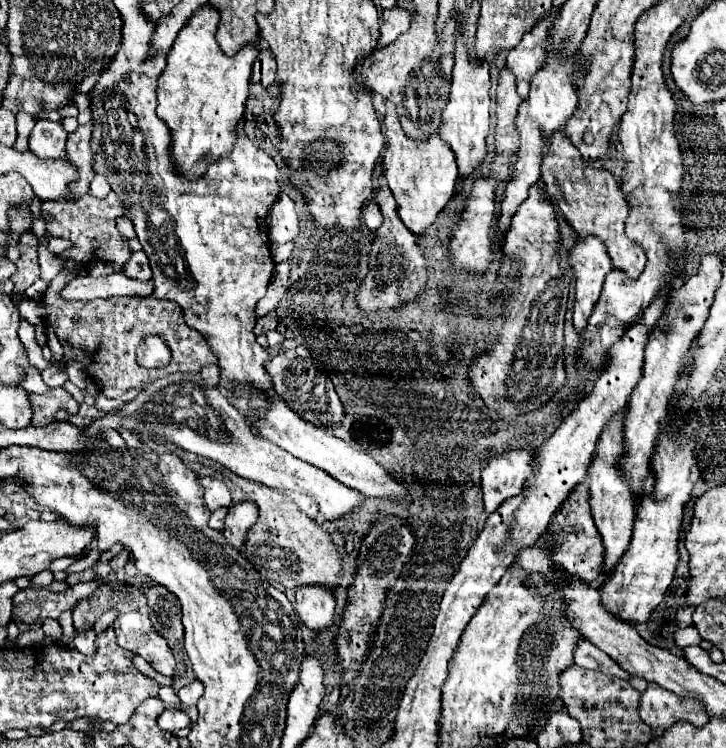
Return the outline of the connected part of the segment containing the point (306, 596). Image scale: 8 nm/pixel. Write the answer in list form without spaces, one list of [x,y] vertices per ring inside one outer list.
[[[298,588],[296,590],[296,612],[306,628],[316,630],[316,632],[328,630],[334,624],[334,610],[336,610],[336,602],[332,596],[328,596],[328,592],[320,592],[320,588]]]

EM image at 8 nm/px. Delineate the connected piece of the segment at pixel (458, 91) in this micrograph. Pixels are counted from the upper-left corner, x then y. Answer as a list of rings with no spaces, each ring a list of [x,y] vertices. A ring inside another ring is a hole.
[[[456,44],[454,52],[454,72],[452,72],[452,90],[450,102],[444,110],[444,128],[440,130],[440,138],[454,150],[458,162],[458,184],[470,178],[476,170],[482,168],[484,158],[488,154],[486,138],[490,134],[490,74],[488,62],[470,62],[464,44]]]

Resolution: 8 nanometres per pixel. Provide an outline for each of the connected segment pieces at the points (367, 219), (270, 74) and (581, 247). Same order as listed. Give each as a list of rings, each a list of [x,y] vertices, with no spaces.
[[[376,202],[366,204],[366,208],[364,208],[364,224],[368,226],[368,230],[372,234],[376,234],[376,230],[382,226],[382,214],[380,214],[380,208],[378,208]]]
[[[262,50],[258,54],[250,80],[252,84],[260,84],[262,88],[270,88],[276,82],[276,60],[270,50]]]
[[[590,236],[588,240],[580,240],[578,244],[572,248],[570,252],[570,266],[574,270],[574,278],[576,278],[576,300],[574,300],[574,328],[580,332],[588,326],[588,318],[594,310],[594,304],[600,298],[602,292],[602,284],[606,280],[606,274],[612,270],[608,254],[604,244],[600,244],[600,240],[596,240],[596,236]]]

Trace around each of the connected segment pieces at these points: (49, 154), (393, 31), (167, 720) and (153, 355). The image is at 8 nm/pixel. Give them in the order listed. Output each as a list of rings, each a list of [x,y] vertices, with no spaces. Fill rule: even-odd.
[[[36,120],[30,134],[30,150],[40,160],[64,160],[68,134],[58,122]]]
[[[394,6],[392,10],[384,10],[382,28],[380,28],[384,44],[390,44],[392,40],[396,40],[396,36],[406,32],[410,28],[410,22],[412,22],[412,14],[400,6]]]
[[[170,708],[170,710],[164,710],[160,714],[158,724],[160,724],[160,728],[164,728],[168,732],[174,732],[174,730],[180,730],[180,728],[190,726],[190,716],[186,712],[182,712],[182,710]]]
[[[146,336],[137,349],[137,362],[144,368],[168,366],[170,358],[168,346],[164,346],[164,340],[158,340],[156,336]]]

